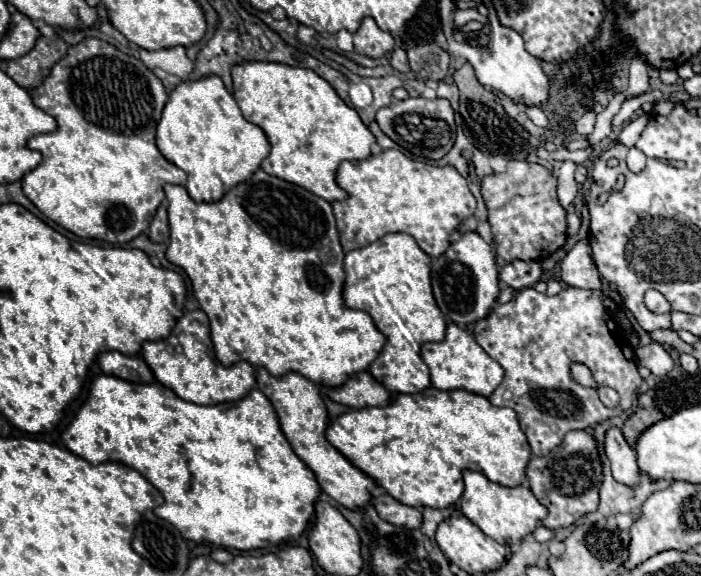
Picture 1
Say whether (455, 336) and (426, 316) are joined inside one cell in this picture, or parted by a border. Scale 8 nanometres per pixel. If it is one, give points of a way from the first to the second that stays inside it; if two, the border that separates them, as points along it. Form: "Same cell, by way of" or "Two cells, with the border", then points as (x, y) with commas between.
Two cells, with the border (431, 386), (430, 370), (420, 355), (420, 349), (424, 343), (438, 342), (444, 339), (448, 321)

